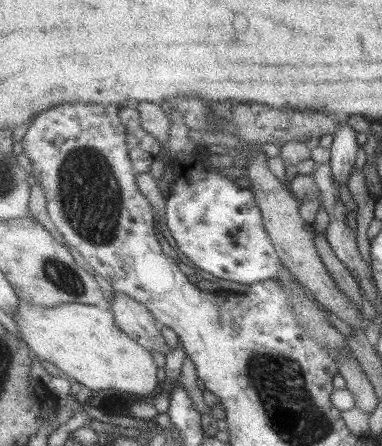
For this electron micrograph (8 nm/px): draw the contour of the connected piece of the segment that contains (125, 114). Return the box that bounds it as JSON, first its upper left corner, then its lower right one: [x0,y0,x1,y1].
[118,105,160,175]

